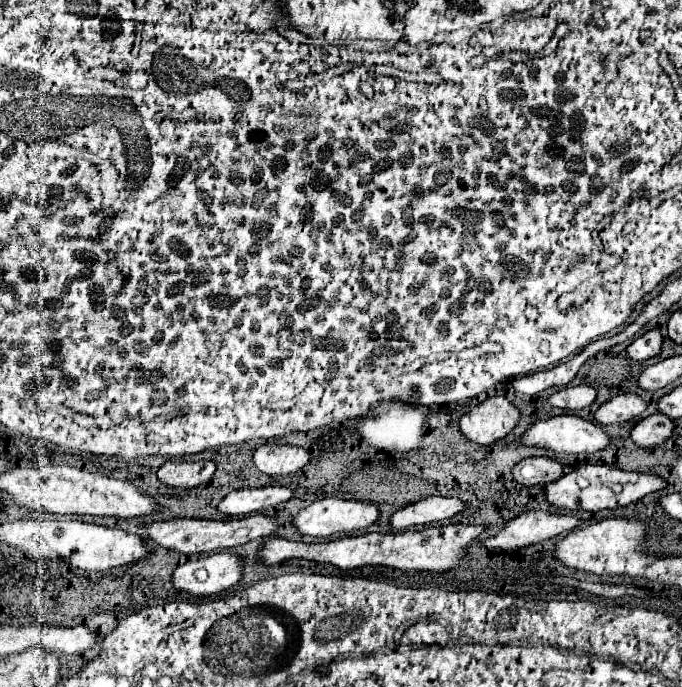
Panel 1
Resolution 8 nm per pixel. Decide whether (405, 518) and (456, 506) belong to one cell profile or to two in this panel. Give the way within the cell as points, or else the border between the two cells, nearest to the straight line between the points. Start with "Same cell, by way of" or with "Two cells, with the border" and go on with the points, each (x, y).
Same cell, by way of (430, 511)

